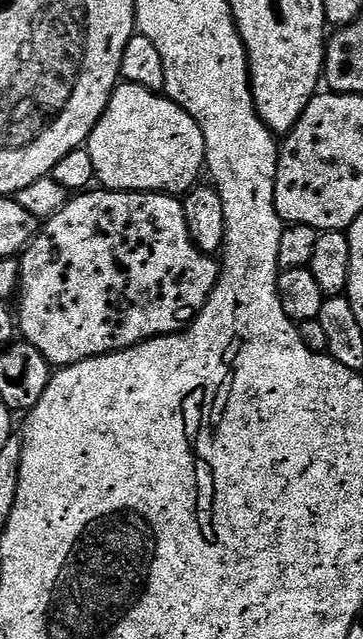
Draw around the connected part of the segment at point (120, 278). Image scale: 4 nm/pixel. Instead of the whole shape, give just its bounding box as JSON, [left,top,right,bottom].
[17,189,220,369]

